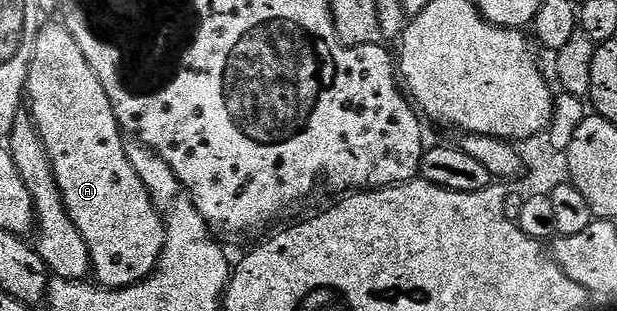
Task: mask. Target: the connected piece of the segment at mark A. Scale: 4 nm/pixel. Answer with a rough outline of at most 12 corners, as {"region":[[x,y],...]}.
{"region":[[62,22],[25,103],[98,286],[159,266],[165,219]]}

